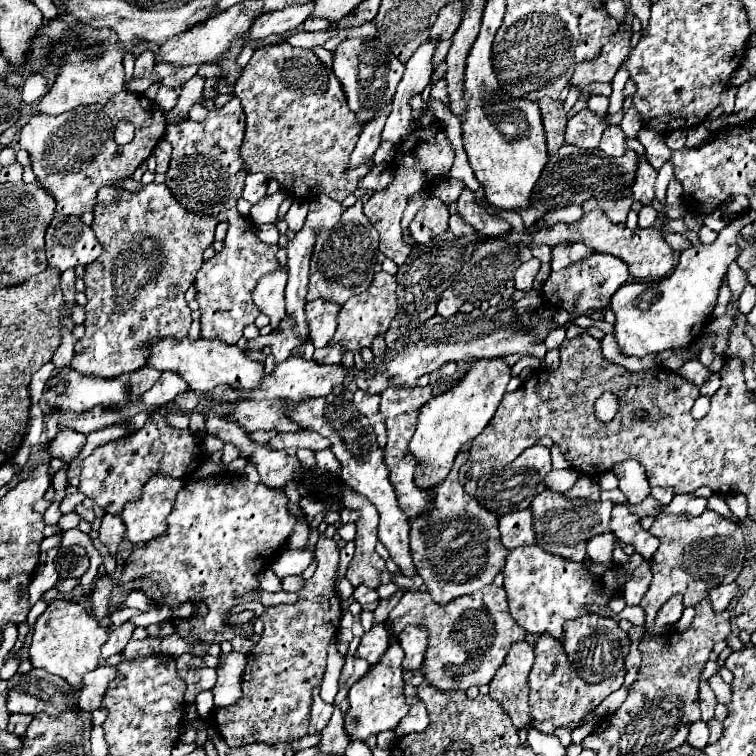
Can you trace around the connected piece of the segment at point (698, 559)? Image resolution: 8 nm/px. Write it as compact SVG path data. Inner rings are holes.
M706 509L698 517L688 515L658 515L654 519L654 525L650 527L650 533L660 539L660 547L654 553L650 567L652 567L652 583L640 601L640 607L646 611L648 625L656 617L656 611L666 603L672 595L684 597L684 607L694 607L698 601L706 597L706 591L716 585L726 585L736 581L736 577L742 571L744 563L744 535L738 523L732 523L718 513ZM708 565L708 573L704 575L698 567Z

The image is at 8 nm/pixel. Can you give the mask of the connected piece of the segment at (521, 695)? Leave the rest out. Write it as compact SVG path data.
M514 643L490 681L490 697L496 699L510 715L516 729L532 729L528 707L528 673L534 663L534 649L524 643Z

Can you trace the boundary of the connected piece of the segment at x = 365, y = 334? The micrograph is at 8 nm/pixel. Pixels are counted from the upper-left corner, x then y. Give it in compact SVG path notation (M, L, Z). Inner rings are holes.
M384 271L376 273L372 285L368 287L368 291L348 299L348 303L342 305L342 309L340 309L340 327L336 329L332 343L344 341L344 349L348 349L352 353L360 353L362 347L370 347L370 343L376 335L386 333L386 329L390 327L390 321L396 315L398 299L396 299L394 291L396 291L394 275L388 275Z

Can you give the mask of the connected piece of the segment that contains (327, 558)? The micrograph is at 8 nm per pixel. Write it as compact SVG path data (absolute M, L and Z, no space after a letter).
M320 535L316 543L316 571L298 591L298 601L288 605L266 607L260 615L264 623L264 631L254 647L246 653L248 663L242 679L242 697L238 703L218 709L214 707L210 717L218 733L224 737L228 747L240 747L248 743L282 743L284 739L298 739L306 735L306 727L310 721L310 705L312 691L322 683L322 675L326 671L326 651L336 643L336 633L340 629L340 597L336 593L336 571L338 571L338 547L334 539L326 539Z

